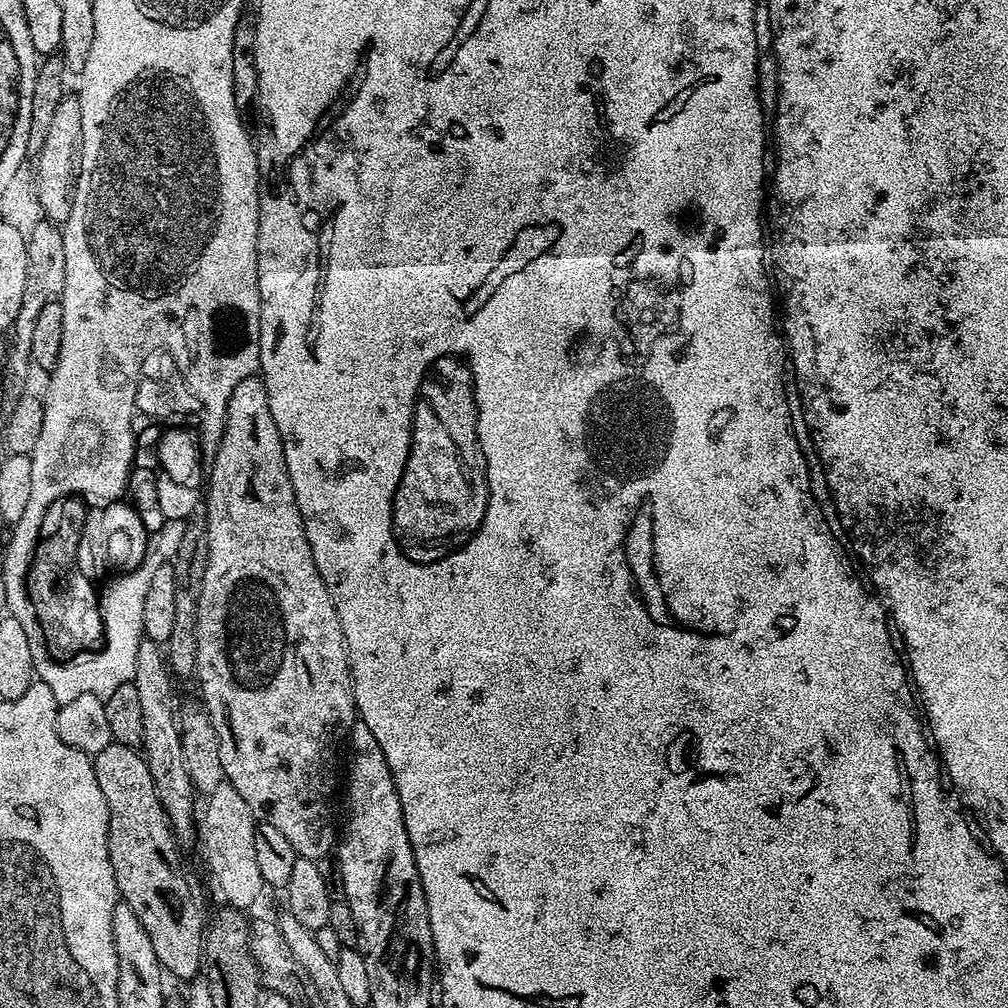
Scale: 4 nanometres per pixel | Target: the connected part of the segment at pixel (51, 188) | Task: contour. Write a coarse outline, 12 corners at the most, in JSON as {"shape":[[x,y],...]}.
{"shape":[[65,94],[35,161],[49,221],[70,218],[82,166],[82,106]]}

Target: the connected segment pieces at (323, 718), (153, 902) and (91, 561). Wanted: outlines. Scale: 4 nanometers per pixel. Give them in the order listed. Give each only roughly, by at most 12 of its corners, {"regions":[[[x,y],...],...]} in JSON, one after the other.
{"regions":[[[266,386],[208,478],[195,679],[227,783],[333,851],[357,723]],[[92,757],[119,899],[161,969],[202,968],[206,924],[148,761]],[[130,505],[82,517],[76,561],[91,582],[144,561],[150,528]]]}

